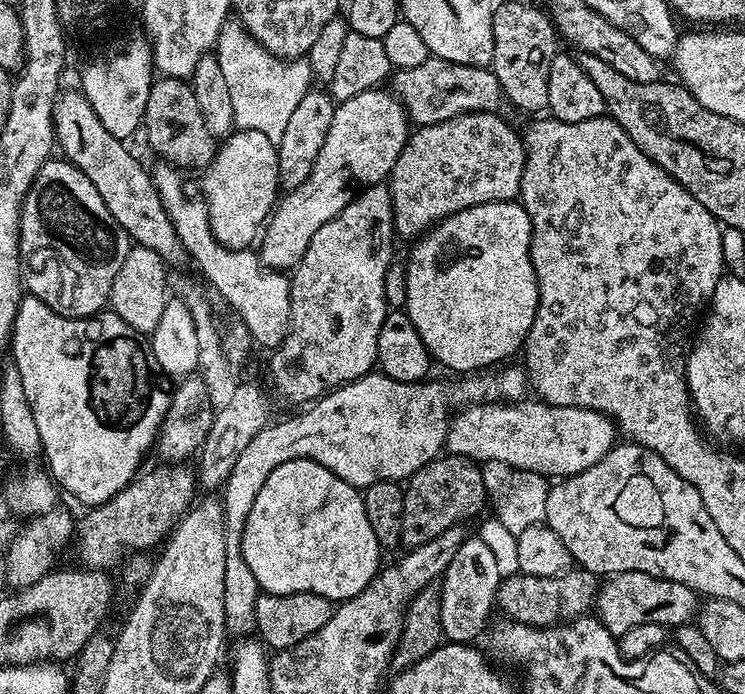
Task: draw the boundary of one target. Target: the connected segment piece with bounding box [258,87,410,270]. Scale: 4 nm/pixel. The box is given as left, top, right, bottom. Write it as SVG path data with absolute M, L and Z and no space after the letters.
M383 87L371 88L337 104L334 118L330 121L330 131L326 133L326 142L322 142L322 150L318 150L318 162L314 162L314 170L310 170L310 178L306 178L302 186L287 189L279 197L267 223L263 226L262 235L258 240L260 261L268 268L295 269L306 254L306 246L310 246L310 238L318 234L320 227L333 220L359 192L372 188L375 184L384 184L391 177L392 168L398 162L398 154L402 154L409 135L408 113L404 111L403 104L395 95Z

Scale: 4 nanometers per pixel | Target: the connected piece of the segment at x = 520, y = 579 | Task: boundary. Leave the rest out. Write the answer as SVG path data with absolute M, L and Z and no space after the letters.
M579 566L573 567L572 571L564 572L560 576L555 576L554 578L538 578L537 576L531 576L525 572L520 572L514 576L506 576L501 579L500 585L498 586L498 594L496 595L496 605L499 611L504 611L503 615L509 620L517 620L523 624L529 624L535 628L550 628L553 624L558 624L561 622L567 622L569 620L576 620L579 616L589 615L590 609L596 603L596 594L598 591L598 577L595 572L588 572L585 568Z

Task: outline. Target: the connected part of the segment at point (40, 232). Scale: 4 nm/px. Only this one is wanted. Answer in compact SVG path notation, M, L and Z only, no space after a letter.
M50 158L41 166L20 211L22 280L31 295L63 316L94 316L108 304L114 277L133 247L82 170L63 158Z

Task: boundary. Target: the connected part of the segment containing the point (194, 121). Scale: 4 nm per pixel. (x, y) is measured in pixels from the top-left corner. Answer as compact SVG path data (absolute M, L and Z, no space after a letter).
M166 76L153 83L142 128L145 133L148 131L148 144L160 155L159 159L180 170L204 170L218 149L217 141L213 140L210 130L206 130L206 118L202 118L202 110L198 110L198 98L194 98L187 79Z

